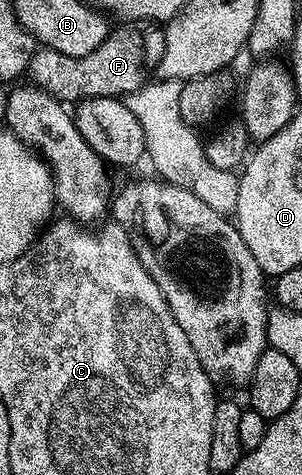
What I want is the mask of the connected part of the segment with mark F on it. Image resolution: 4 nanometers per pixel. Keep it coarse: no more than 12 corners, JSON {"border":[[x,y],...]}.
{"border":[[141,25],[88,55],[40,48],[27,73],[62,103],[145,83]]}

